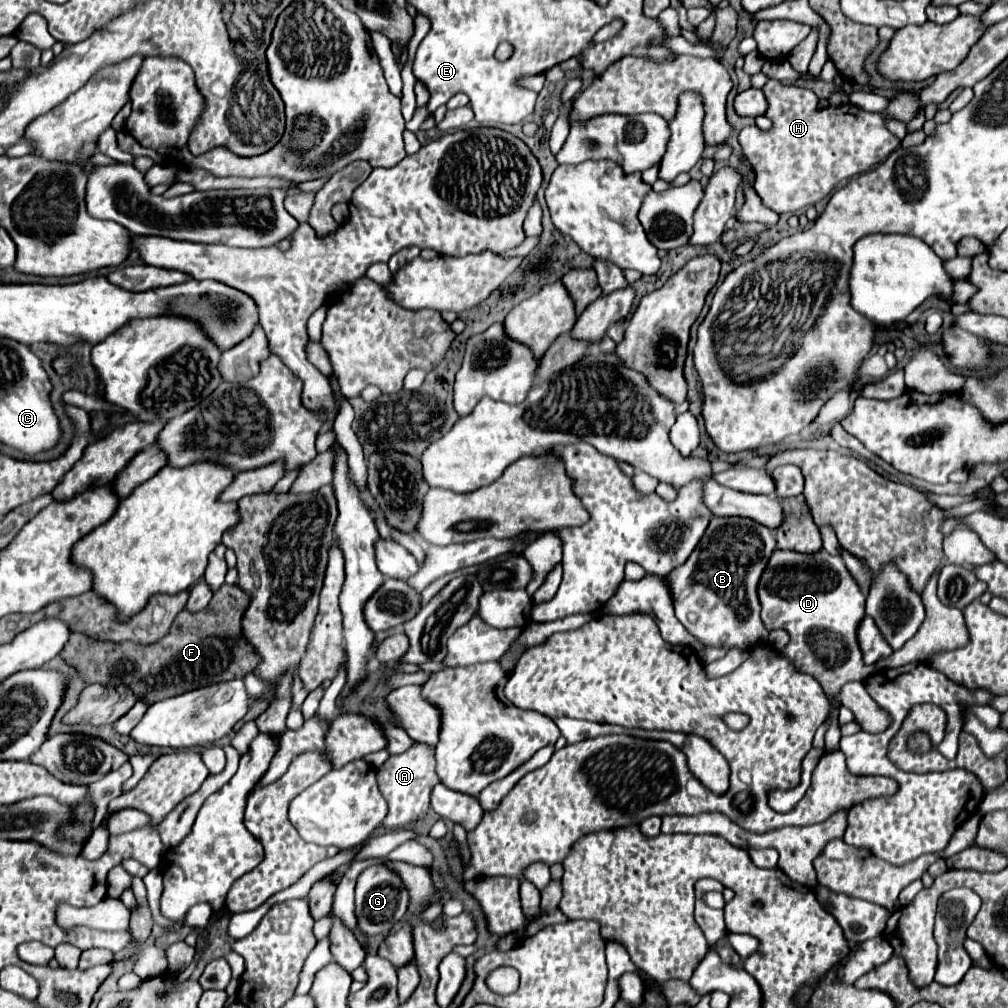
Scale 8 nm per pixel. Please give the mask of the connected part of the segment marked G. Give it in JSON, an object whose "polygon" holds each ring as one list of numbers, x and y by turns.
{"polygon":[[373,865,367,867,359,877,357,877,357,887,355,887,355,915,357,915,357,927,365,935,389,935,391,927,395,927,407,911,409,905,409,895,403,885,403,881,387,867,383,865]]}

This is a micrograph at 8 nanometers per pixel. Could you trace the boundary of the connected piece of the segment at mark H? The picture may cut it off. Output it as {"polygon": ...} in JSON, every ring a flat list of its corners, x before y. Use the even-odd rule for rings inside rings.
{"polygon":[[767,81,767,85,763,87,763,93,769,101,765,115,773,121,773,127,769,131,761,131,759,127,745,127,739,133,739,143,743,147,747,161,751,163,751,167,755,171,753,187,755,187,757,195,763,199,763,203,769,209,777,211,779,215,819,203,823,197,827,197,831,193,831,189,839,181,865,173,875,163,879,165,901,143,899,137,895,137,885,127,885,121,881,119,881,115,863,111,853,103,841,103,837,107,829,105,825,109,817,109,819,99,811,89,797,87,797,85,785,85,781,81],[835,155,839,155,839,161,811,161,811,159,837,159]]}

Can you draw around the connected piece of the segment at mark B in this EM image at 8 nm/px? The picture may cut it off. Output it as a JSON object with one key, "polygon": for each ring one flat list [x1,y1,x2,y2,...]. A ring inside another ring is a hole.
{"polygon":[[713,517,689,559,669,573,667,583,673,593,675,615,701,645,749,649,767,641,769,631,759,615,757,581,773,549,771,529,761,527,761,523,741,517]]}

